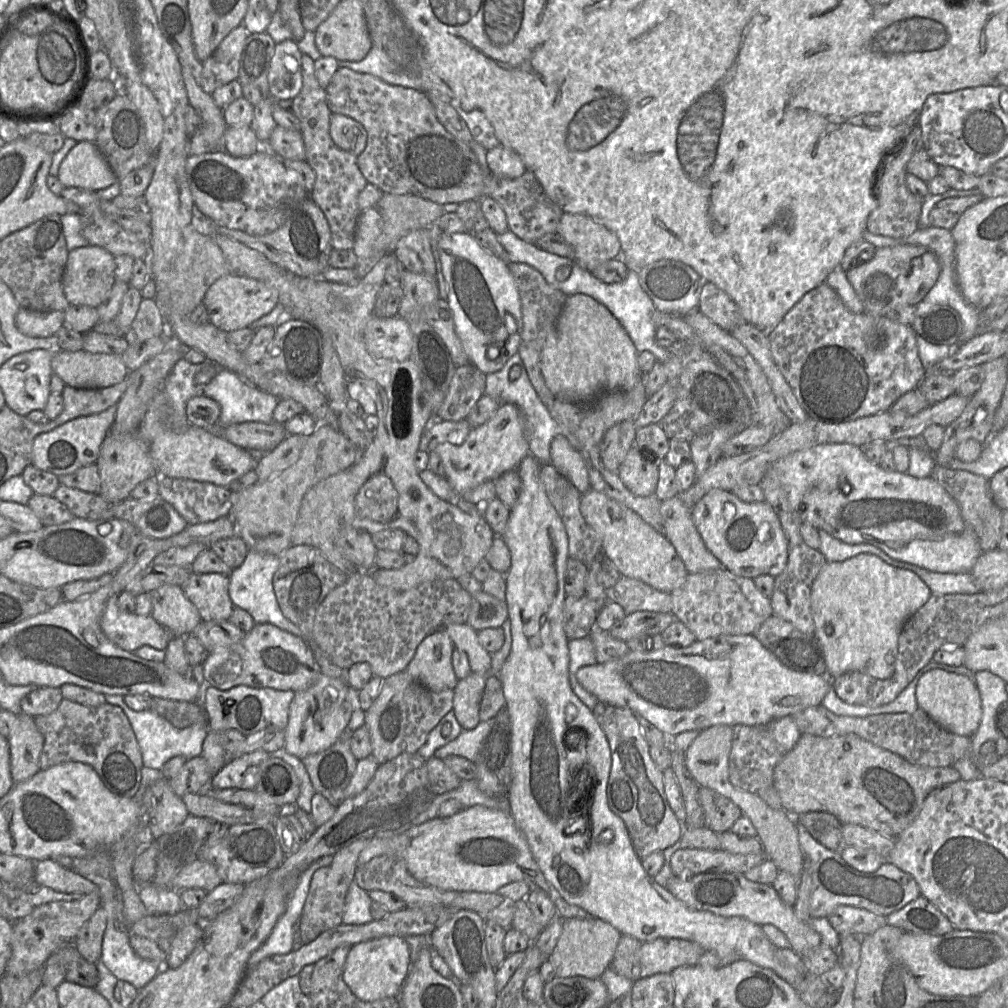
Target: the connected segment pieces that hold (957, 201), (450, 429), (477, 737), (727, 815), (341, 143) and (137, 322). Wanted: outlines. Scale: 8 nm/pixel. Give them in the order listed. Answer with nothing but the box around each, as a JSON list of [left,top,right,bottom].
[[929,194,984,230],[419,418,472,452],[434,719,494,763],[698,787,743,833],[330,114,367,156],[124,298,165,345]]

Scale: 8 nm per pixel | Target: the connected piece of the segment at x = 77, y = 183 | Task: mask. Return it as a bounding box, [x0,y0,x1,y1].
[56,142,117,191]

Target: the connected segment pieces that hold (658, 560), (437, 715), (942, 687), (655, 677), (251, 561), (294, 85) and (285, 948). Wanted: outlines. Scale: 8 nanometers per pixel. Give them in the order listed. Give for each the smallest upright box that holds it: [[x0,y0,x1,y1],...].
[[580,488,688,594],[364,670,454,765],[916,669,982,737],[576,634,831,739],[228,550,301,636],[268,40,302,101],[248,855,333,970]]

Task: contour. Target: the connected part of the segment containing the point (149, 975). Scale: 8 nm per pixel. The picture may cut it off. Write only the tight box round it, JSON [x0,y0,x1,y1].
[83,874,163,989]

